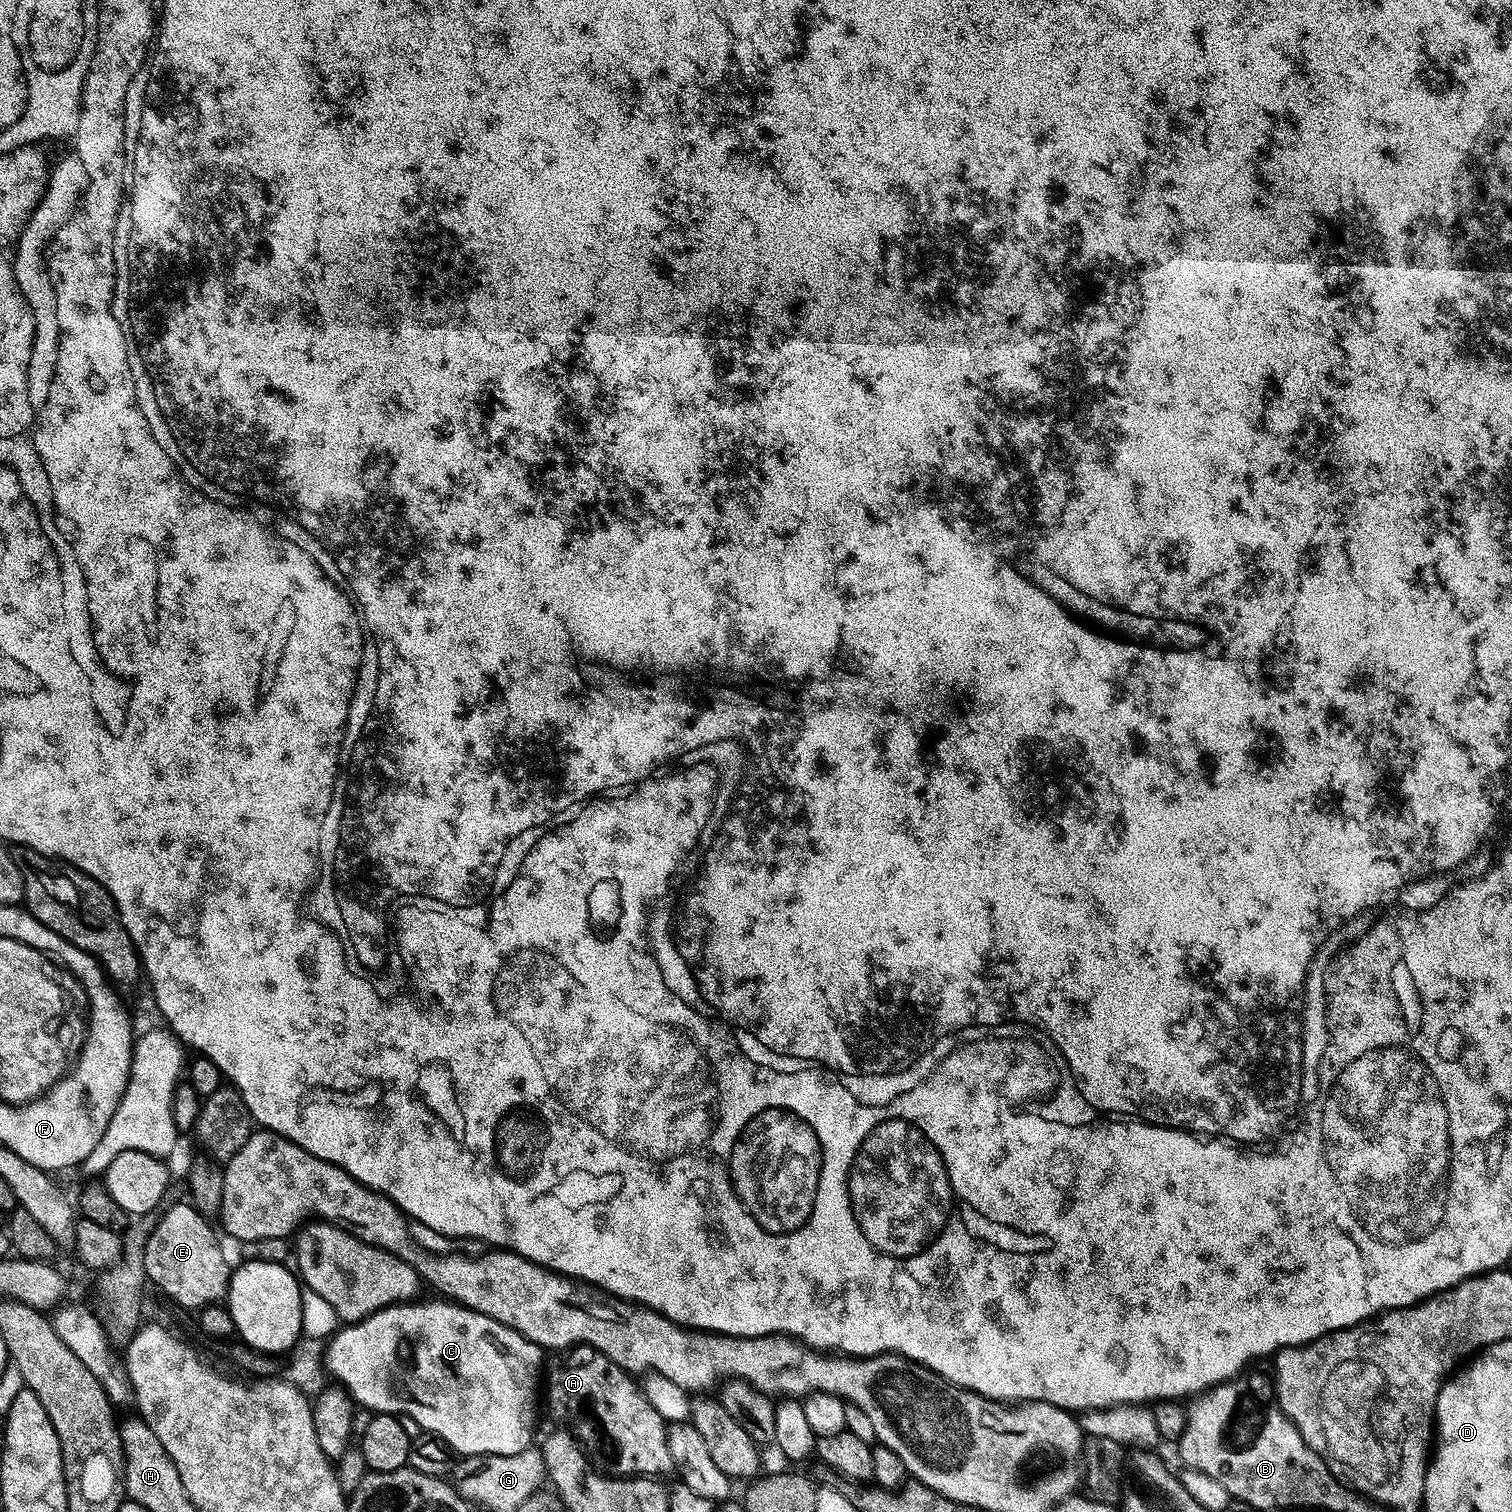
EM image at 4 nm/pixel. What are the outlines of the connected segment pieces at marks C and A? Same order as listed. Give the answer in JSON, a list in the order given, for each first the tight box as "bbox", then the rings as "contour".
[{"bbox":[326,1298,544,1456],"contour":[[[432,1298],[422,1302],[420,1300],[409,1301],[403,1304],[392,1304],[390,1307],[376,1311],[366,1319],[341,1327],[334,1332],[327,1341],[326,1366],[337,1377],[335,1378],[345,1389],[353,1401],[363,1409],[374,1414],[405,1416],[418,1424],[421,1431],[442,1438],[452,1451],[460,1456],[482,1456],[486,1454],[518,1454],[522,1450],[531,1447],[534,1434],[534,1412],[536,1410],[536,1386],[538,1384],[538,1372],[544,1364],[544,1352],[537,1344],[530,1342],[524,1335],[510,1330],[494,1318],[488,1315],[478,1314],[472,1308],[467,1308],[455,1301],[444,1298]]]},{"bbox":[546,1344,673,1478],"contour":[[[585,1344],[575,1345],[553,1356],[556,1357],[552,1361],[547,1361],[546,1374],[548,1370],[548,1408],[554,1419],[568,1420],[573,1416],[574,1419],[580,1420],[583,1416],[589,1416],[600,1427],[601,1434],[612,1443],[612,1448],[616,1451],[616,1468],[620,1471],[617,1473],[625,1477],[664,1478],[668,1471],[673,1471],[666,1421],[650,1406],[637,1383],[632,1382],[633,1377],[629,1373],[610,1358],[606,1358],[606,1354]]]}]

